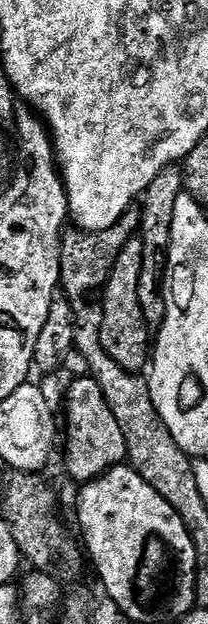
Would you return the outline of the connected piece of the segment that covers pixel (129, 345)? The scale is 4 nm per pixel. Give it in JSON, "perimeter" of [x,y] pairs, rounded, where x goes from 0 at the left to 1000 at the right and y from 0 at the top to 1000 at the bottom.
{"perimeter":[[[635,381],[611,386],[611,393],[587,397],[572,409],[543,418],[543,428],[524,436],[524,447],[505,455],[514,476],[486,481],[500,503],[495,558],[577,587],[611,591],[615,598],[630,599],[649,599],[688,587],[697,590],[716,580],[707,566],[716,545],[707,551],[707,519],[688,514],[688,481],[678,478],[688,474],[673,463],[692,409],[683,383]]]}

